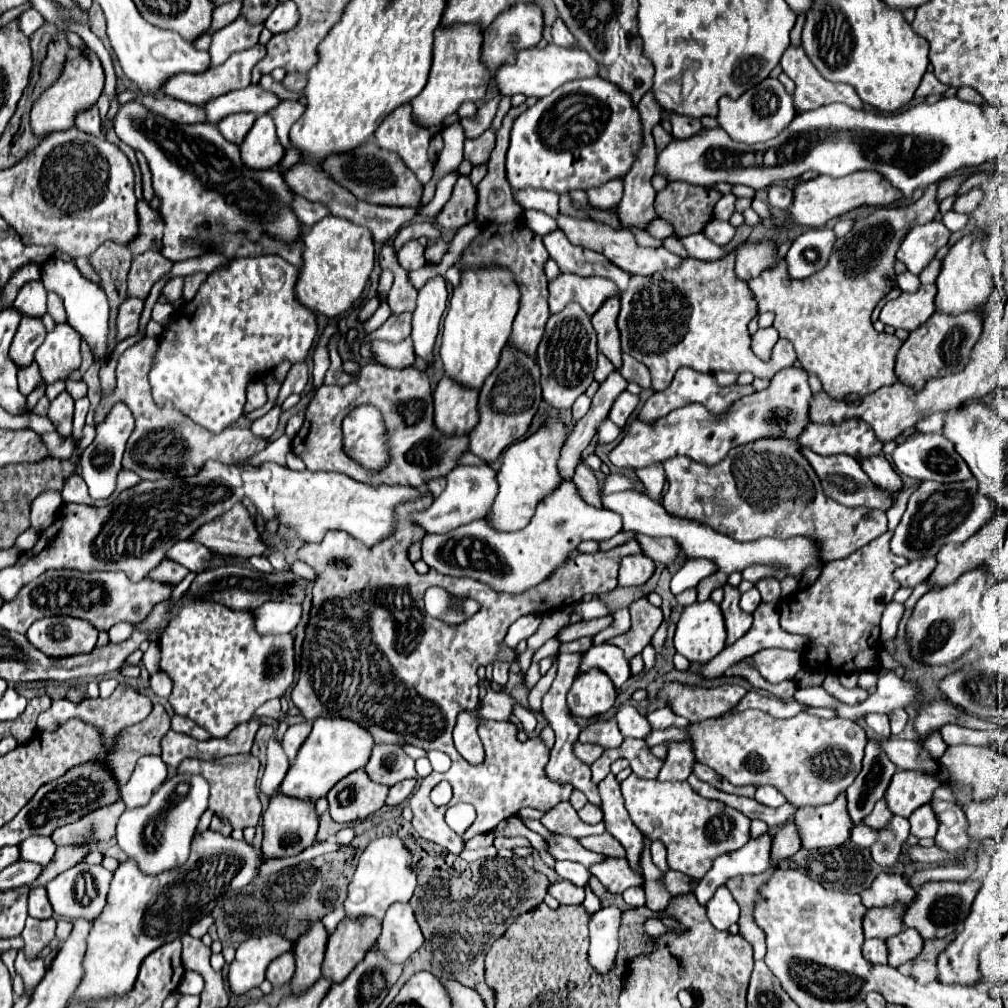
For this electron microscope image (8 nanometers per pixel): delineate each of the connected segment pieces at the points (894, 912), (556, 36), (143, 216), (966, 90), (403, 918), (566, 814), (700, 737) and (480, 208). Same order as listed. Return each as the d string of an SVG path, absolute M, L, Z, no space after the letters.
M899 905L895 909L869 909L863 917L863 935L865 939L887 939L891 935L897 935L901 931L901 917L899 917L899 911L903 911Z
M561 19L555 21L555 25L553 25L551 31L553 31L553 43L555 43L555 45L561 45L561 47L569 47L569 45L573 45L573 47L577 47L575 37L569 33L569 29L565 27L565 23L563 23Z
M147 201L137 203L137 213L139 213L139 229L141 235L129 243L129 251L133 255L145 253L145 251L161 251L161 235L163 235L163 223L161 217L155 209L147 205Z
M962 87L957 92L960 99L975 103L977 105L985 104L985 101L980 94L971 87Z
M393 903L387 909L377 945L395 963L405 963L423 945L423 933L409 903Z
M569 801L555 805L551 811L547 811L541 817L541 823L545 829L559 833L559 835L571 835L575 839L579 837L587 837L587 835L599 835L605 831L604 822L597 823L596 825L585 825L585 823L575 823L577 811L571 807Z
M753 709L691 723L685 729L653 731L645 741L649 747L689 741L695 761L709 765L731 785L773 785L795 807L835 801L861 771L863 749L867 745L865 731L849 719L821 719L807 713L799 713L791 719L773 719Z
M519 105L517 109L509 109L509 113L505 115L503 119L503 125L501 129L497 131L497 145L495 149L491 151L491 157L489 157L489 163L487 163L487 175L483 177L483 181L477 185L477 205L475 205L475 221L477 223L505 223L505 221L513 221L513 219L519 219L521 217L521 207L515 205L513 201L513 195L511 195L511 185L507 183L507 177L505 177L505 153L507 153L507 147L509 147L509 137L511 137L511 127L513 127L513 121L527 109L527 105Z

